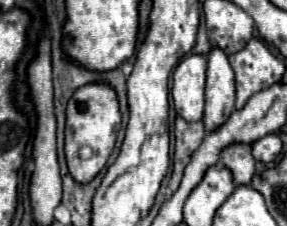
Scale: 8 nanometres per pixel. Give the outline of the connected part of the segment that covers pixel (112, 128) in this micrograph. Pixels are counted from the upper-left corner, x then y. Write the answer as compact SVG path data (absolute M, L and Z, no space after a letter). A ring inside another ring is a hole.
M85 85L79 87L67 105L67 127L65 127L65 157L71 177L85 185L91 183L97 173L105 167L117 139L117 131L121 127L121 113L117 105L117 95L109 85ZM89 145L93 149L91 159L79 159L79 147Z

